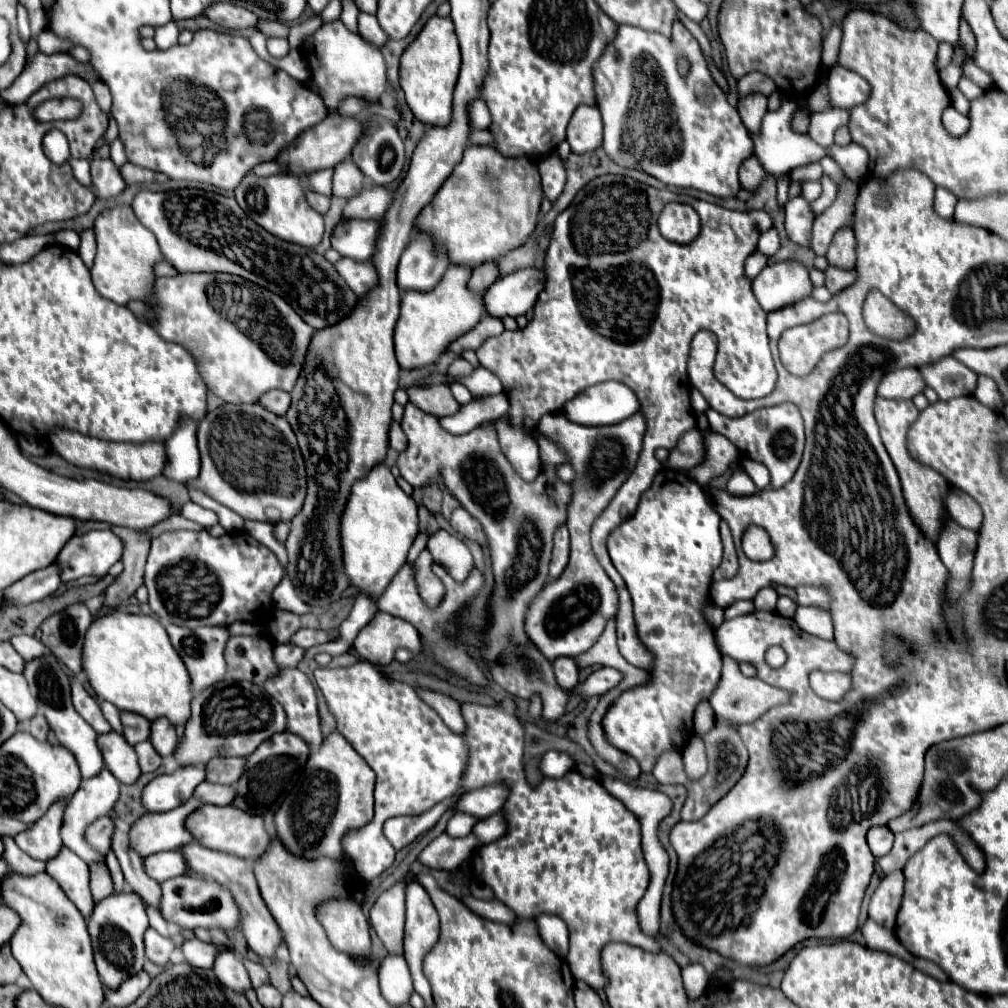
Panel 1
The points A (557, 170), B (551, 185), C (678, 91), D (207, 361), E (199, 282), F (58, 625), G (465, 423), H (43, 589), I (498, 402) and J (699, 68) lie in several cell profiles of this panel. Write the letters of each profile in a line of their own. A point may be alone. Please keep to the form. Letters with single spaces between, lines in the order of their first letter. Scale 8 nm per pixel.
A B
C J
D E
F
G I
H

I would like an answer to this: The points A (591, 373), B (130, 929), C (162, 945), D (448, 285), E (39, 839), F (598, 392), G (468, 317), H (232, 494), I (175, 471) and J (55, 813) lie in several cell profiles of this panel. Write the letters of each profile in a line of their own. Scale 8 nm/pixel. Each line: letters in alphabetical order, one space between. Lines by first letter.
A
B
C
D G
E J
F
H
I

